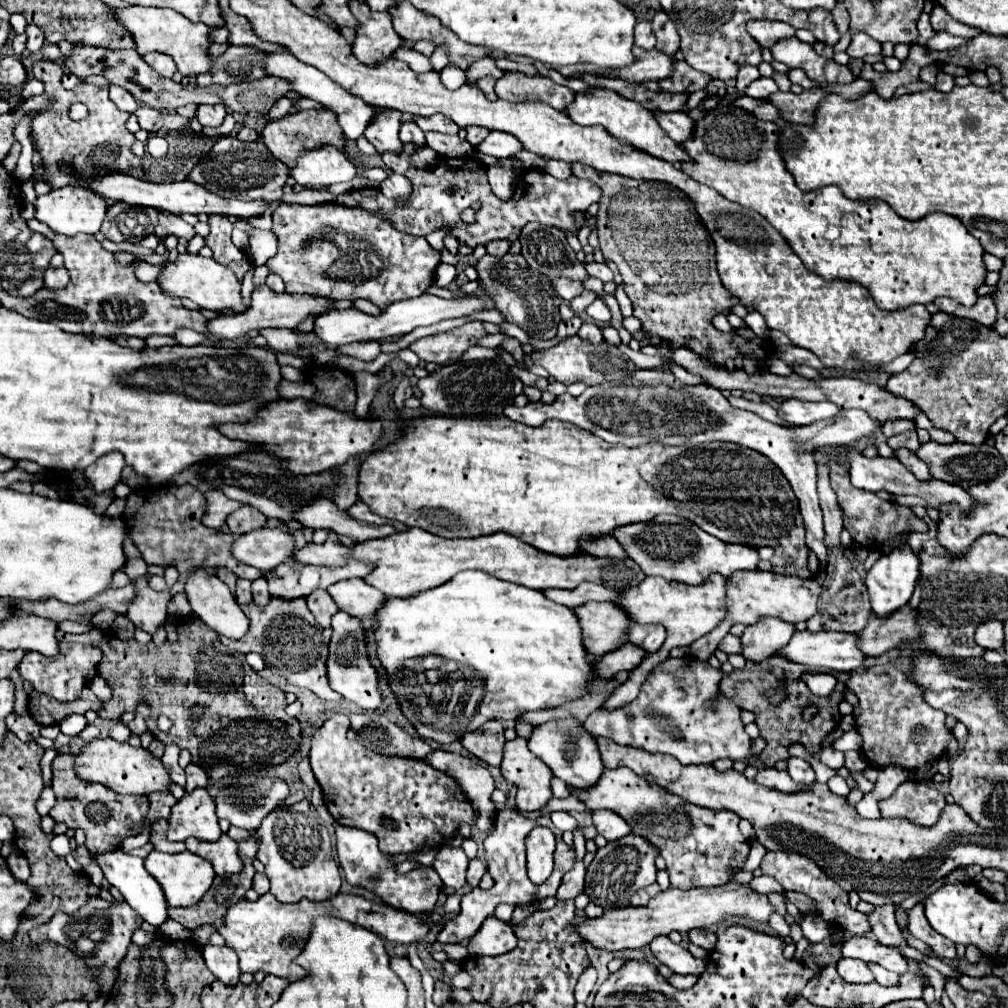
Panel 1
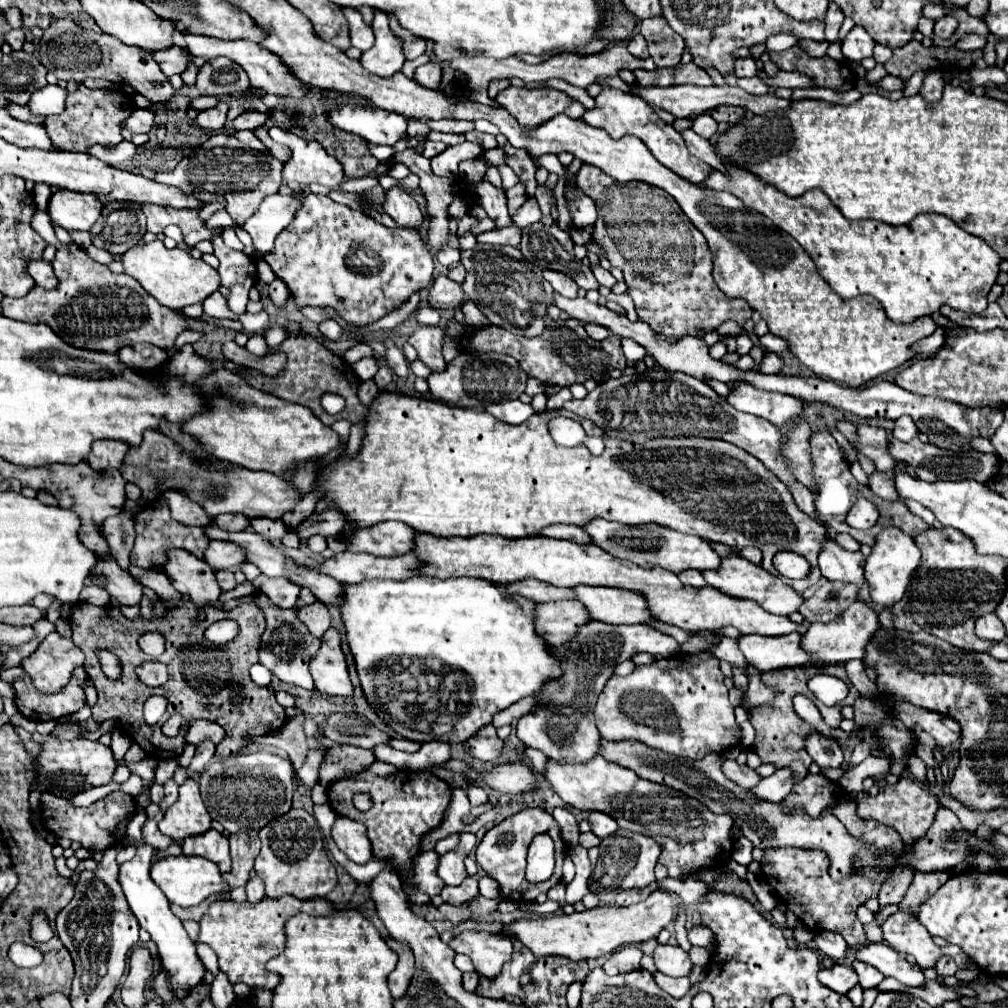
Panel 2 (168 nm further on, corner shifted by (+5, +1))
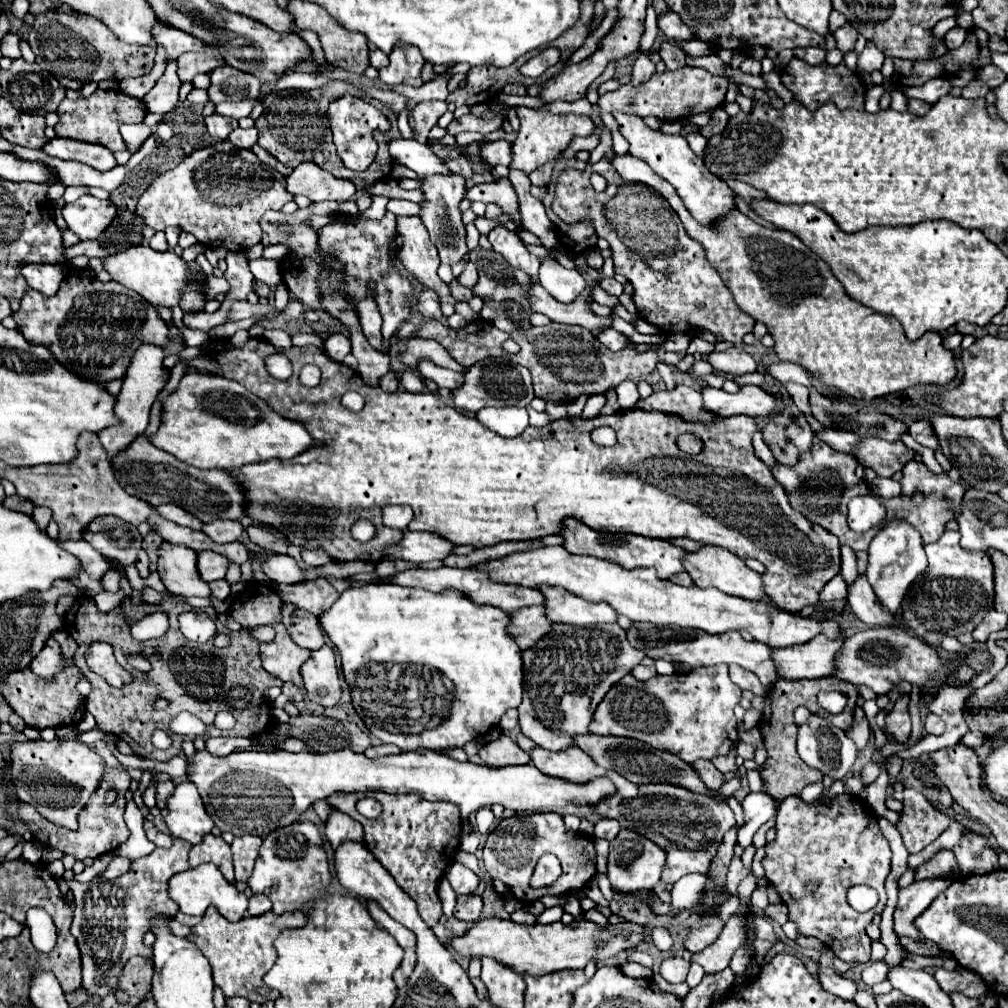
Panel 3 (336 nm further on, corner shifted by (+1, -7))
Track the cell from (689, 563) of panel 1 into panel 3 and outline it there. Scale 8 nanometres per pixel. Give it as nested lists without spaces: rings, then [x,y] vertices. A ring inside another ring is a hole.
[[[566,517],[564,525],[558,533],[564,543],[562,547],[568,549],[574,555],[592,555],[598,559],[608,559],[614,561],[618,565],[622,565],[624,569],[636,569],[636,567],[654,567],[660,579],[668,579],[674,573],[682,573],[682,557],[686,555],[684,549],[670,545],[666,539],[650,539],[650,537],[642,537],[642,535],[612,535],[612,533],[600,533],[590,529],[588,525]]]

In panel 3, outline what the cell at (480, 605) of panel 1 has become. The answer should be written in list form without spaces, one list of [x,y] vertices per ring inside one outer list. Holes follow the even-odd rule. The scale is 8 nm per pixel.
[[[370,583],[370,585],[360,585],[360,587],[348,587],[338,601],[318,617],[318,623],[322,631],[328,635],[332,641],[334,649],[338,649],[340,659],[342,659],[342,673],[344,679],[350,687],[352,693],[352,705],[356,713],[362,717],[366,723],[370,735],[378,737],[382,743],[392,743],[398,745],[402,751],[412,751],[412,749],[434,749],[442,751],[448,747],[464,747],[468,741],[478,739],[480,735],[488,733],[492,727],[498,725],[502,713],[510,707],[518,707],[522,701],[522,657],[520,657],[520,647],[514,643],[514,639],[506,633],[508,625],[508,615],[502,609],[490,607],[490,605],[474,605],[468,597],[462,593],[456,593],[448,589],[446,593],[432,593],[426,589],[416,589],[416,587],[400,587],[394,583]]]

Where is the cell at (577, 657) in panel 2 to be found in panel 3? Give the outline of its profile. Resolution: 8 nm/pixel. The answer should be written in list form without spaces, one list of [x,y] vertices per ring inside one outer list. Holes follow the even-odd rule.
[[[552,623],[552,631],[546,633],[540,643],[522,651],[524,699],[518,705],[520,731],[548,751],[570,747],[574,735],[588,733],[594,709],[608,689],[628,675],[642,659],[644,653],[630,647],[624,629],[618,623],[588,627]]]

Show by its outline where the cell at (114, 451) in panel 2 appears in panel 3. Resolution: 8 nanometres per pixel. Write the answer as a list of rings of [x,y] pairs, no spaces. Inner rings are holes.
[[[140,345],[136,349],[136,357],[132,357],[132,365],[128,365],[128,373],[122,379],[122,391],[116,397],[116,417],[120,417],[120,425],[102,429],[98,433],[100,443],[104,445],[108,457],[114,457],[122,449],[126,449],[140,433],[146,431],[150,421],[150,409],[158,397],[158,393],[166,387],[170,379],[170,371],[164,369],[164,349],[156,345]]]

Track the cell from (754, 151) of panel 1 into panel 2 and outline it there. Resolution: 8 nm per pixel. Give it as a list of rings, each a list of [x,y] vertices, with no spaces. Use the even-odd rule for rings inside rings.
[[[726,165],[726,169],[728,175],[724,177],[722,173],[712,169],[704,185],[708,189],[728,191],[736,195],[744,205],[766,215],[780,229],[792,235],[812,257],[820,277],[824,277],[824,281],[838,295],[842,297],[856,297],[864,293],[872,295],[882,303],[886,315],[894,323],[908,323],[918,317],[932,315],[942,305],[950,305],[952,309],[970,311],[970,313],[982,313],[986,309],[988,305],[986,295],[990,287],[996,283],[1000,271],[998,263],[1002,261],[1002,257],[984,239],[966,233],[952,219],[938,213],[920,213],[908,225],[884,225],[884,221],[848,221],[840,213],[840,209],[836,209],[836,205],[828,201],[828,195],[822,189],[810,189],[800,197],[788,197],[780,193],[774,185],[760,181],[760,177],[748,173],[746,169],[740,169],[738,165]]]

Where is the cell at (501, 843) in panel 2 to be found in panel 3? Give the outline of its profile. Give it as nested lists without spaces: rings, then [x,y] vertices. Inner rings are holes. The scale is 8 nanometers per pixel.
[[[534,813],[522,817],[502,819],[494,831],[490,831],[488,841],[484,845],[484,863],[486,873],[492,879],[504,881],[512,895],[524,905],[536,901],[542,895],[566,895],[570,891],[578,891],[588,885],[588,881],[596,875],[596,857],[594,857],[594,841],[582,833],[568,831],[558,813]],[[544,853],[554,853],[562,863],[562,875],[548,887],[532,889],[530,877],[536,867],[536,861]]]

